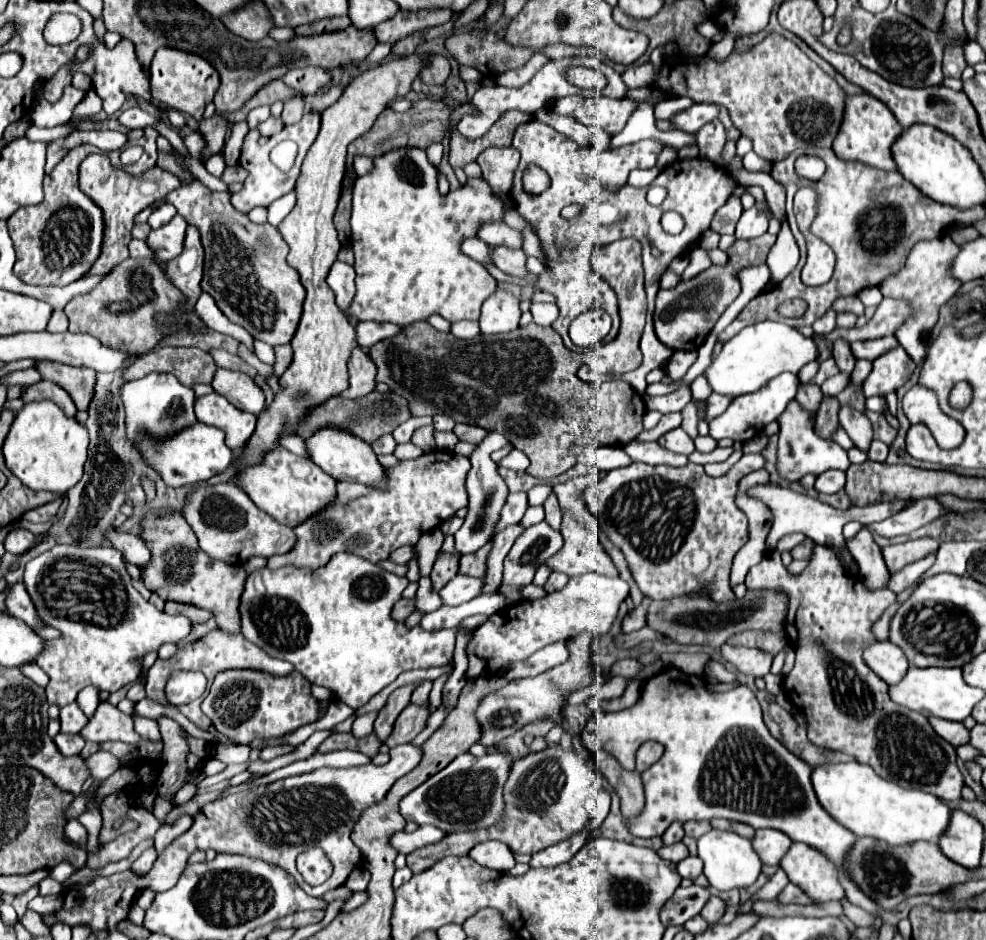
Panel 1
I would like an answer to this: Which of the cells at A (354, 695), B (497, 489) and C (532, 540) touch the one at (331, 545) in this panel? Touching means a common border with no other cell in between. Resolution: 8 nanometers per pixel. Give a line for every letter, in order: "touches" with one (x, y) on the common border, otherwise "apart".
A: touches (325, 565)
B: touches (465, 479)
C: apart

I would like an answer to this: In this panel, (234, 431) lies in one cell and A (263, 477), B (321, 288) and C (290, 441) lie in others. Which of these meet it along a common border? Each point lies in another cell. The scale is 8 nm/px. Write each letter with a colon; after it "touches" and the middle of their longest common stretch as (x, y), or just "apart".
A: apart
B: touches (253, 431)
C: apart

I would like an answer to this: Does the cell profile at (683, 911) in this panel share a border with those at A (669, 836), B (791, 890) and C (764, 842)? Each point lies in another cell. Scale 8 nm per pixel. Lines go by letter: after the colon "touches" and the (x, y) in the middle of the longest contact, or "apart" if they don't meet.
A: apart
B: apart
C: apart

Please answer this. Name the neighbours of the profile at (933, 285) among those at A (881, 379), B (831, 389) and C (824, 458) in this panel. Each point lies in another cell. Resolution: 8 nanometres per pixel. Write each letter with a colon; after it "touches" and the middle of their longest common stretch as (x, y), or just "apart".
A: touches (908, 354)
B: apart
C: apart

